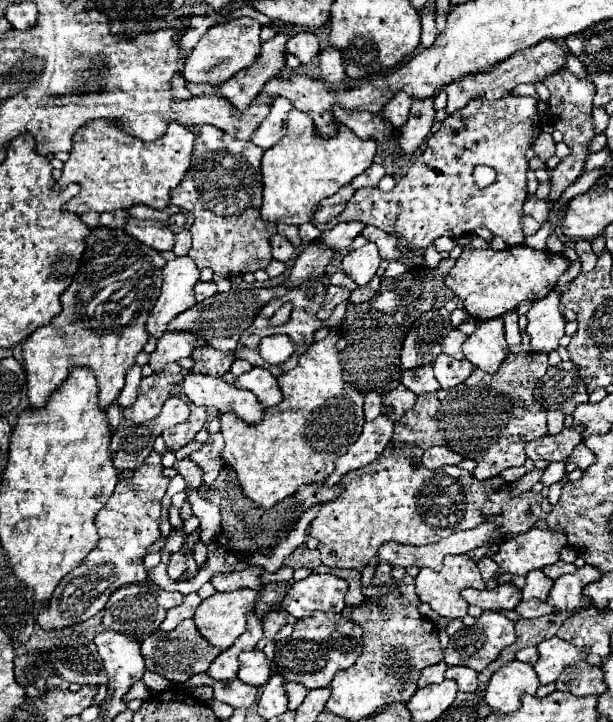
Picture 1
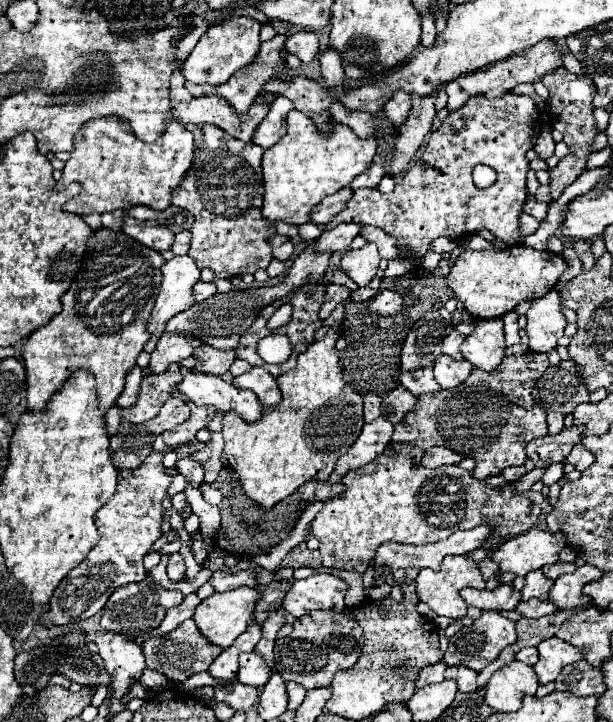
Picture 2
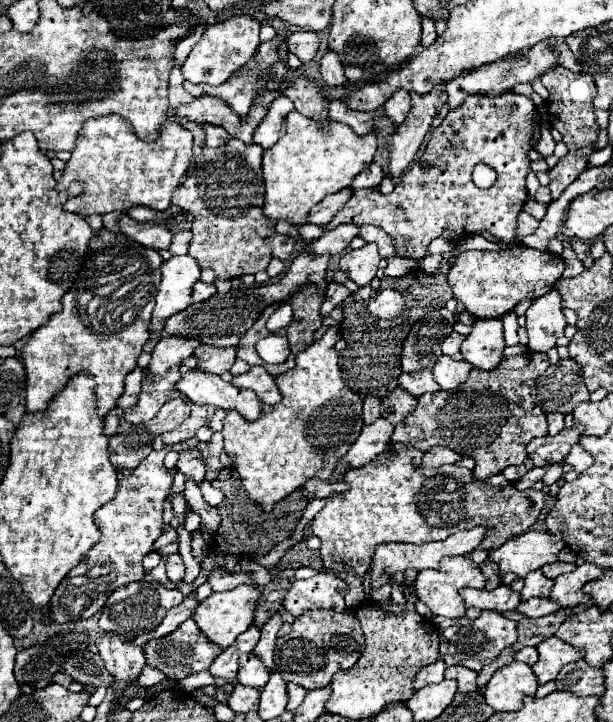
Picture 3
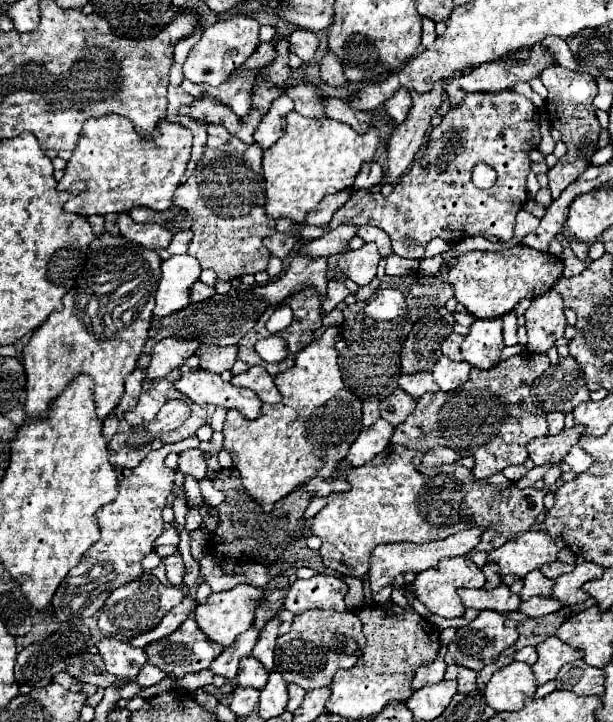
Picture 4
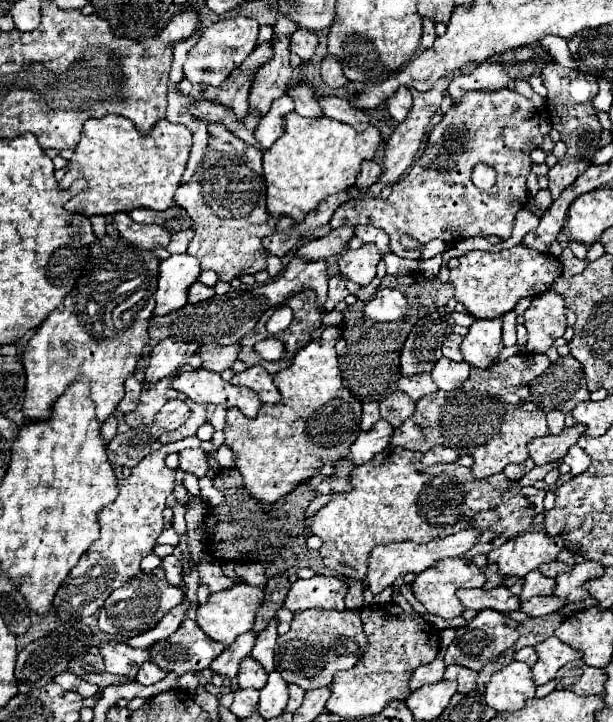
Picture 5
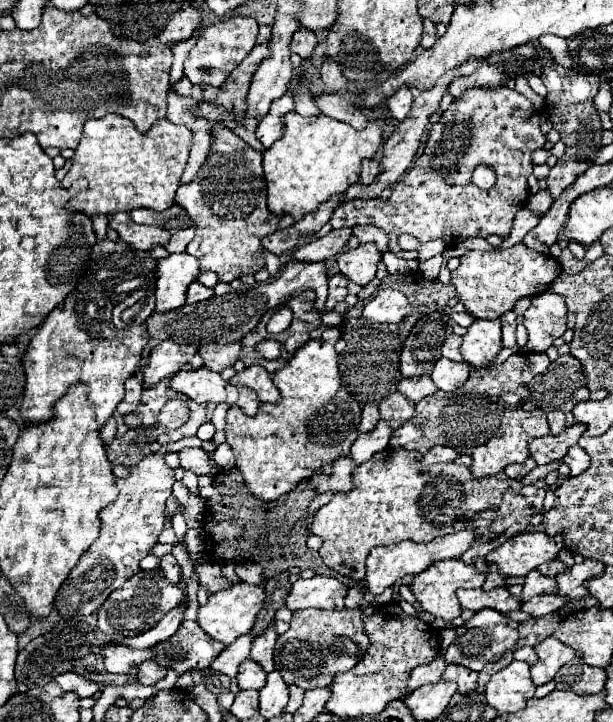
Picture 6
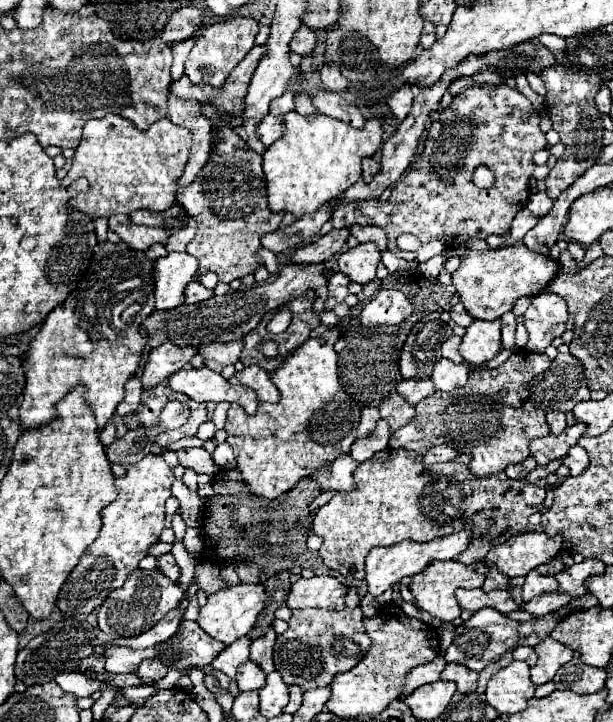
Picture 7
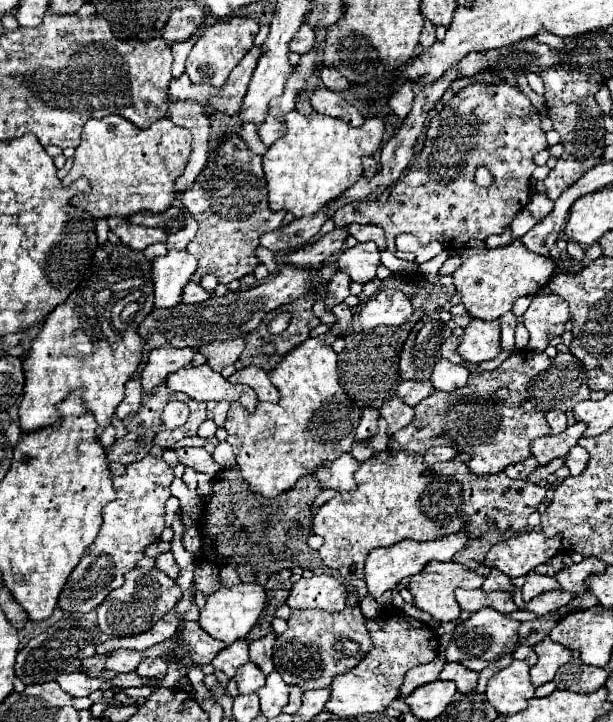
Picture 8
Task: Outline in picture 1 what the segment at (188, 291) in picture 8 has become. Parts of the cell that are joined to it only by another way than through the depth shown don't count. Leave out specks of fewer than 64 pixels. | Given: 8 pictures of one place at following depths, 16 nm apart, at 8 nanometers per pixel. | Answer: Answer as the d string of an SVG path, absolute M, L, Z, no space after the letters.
M198 282L194 286L194 296L196 296L196 302L202 302L210 296L214 296L218 290L216 290L216 284L214 282Z

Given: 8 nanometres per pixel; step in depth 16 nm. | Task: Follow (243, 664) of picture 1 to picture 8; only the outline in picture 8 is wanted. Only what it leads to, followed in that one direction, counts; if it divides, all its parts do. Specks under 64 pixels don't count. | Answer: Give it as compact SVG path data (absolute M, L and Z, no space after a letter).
M244 664L238 668L236 676L234 676L236 684L238 684L238 692L240 694L248 694L248 692L256 692L264 686L264 674L260 672L258 666L254 664Z

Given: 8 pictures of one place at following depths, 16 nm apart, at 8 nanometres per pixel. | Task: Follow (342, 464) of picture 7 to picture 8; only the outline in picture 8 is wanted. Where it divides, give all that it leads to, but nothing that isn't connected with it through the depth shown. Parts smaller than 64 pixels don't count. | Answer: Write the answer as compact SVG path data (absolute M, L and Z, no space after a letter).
M344 452L336 460L332 460L332 464L322 464L320 468L316 468L316 476L322 488L350 492L356 490L356 482L354 482L356 468L360 468L360 462L350 452Z

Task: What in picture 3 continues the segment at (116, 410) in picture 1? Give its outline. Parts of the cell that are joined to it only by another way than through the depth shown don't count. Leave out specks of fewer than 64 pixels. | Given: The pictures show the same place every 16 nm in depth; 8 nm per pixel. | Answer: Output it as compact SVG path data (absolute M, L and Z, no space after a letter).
M114 408L114 410L110 410L108 416L104 418L104 434L106 434L106 438L114 436L116 430L118 430L118 414L116 414L116 408Z

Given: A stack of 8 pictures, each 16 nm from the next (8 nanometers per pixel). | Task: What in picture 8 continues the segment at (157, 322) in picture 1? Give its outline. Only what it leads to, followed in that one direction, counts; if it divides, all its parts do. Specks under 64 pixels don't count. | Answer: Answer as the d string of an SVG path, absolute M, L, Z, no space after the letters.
M168 250L164 256L154 256L152 280L154 280L154 302L160 308L172 308L180 304L182 288L188 284L198 262L186 250Z

